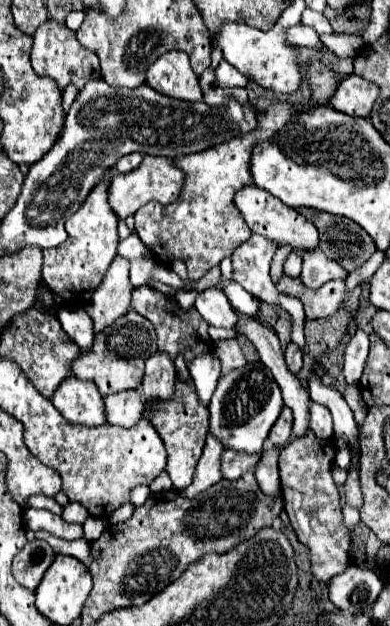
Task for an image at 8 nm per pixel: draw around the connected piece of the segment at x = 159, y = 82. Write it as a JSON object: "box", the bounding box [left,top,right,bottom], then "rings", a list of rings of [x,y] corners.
{"box":[146,51,202,101],"rings":[[[168,51],[164,53],[164,57],[156,59],[146,71],[146,85],[166,97],[202,101],[198,77],[194,75],[186,53],[180,51]]]}

